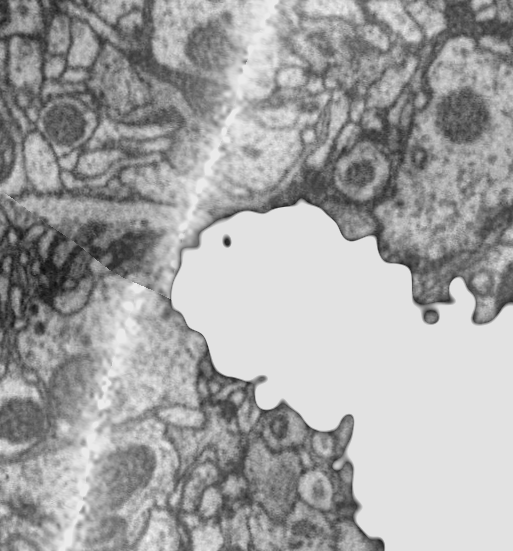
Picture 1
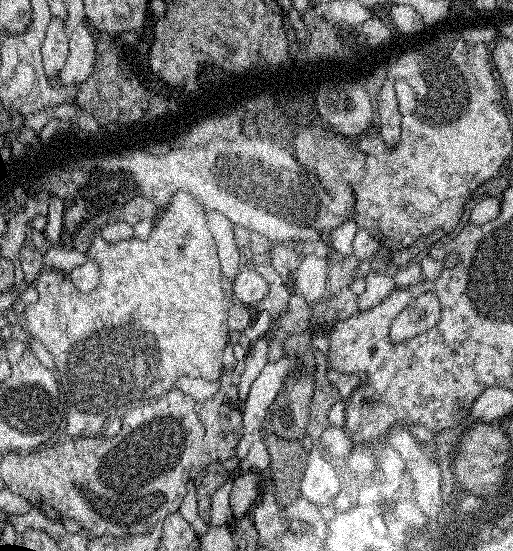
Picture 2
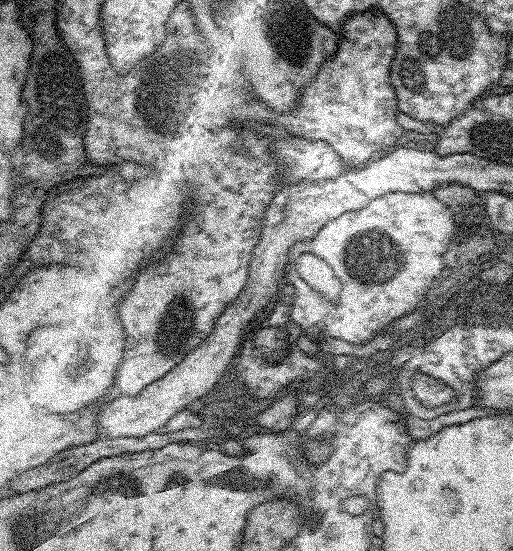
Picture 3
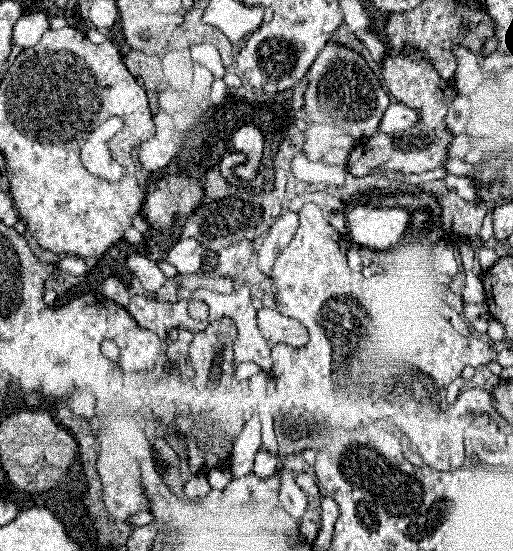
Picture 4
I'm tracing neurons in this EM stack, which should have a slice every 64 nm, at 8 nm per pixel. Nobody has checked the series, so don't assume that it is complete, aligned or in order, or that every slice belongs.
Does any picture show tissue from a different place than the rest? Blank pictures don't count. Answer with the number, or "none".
3

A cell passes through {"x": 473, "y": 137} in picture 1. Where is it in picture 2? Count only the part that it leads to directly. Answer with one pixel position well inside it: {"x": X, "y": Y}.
{"x": 455, "y": 135}

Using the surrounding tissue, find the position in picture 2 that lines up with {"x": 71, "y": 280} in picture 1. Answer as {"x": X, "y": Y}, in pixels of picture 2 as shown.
{"x": 81, "y": 254}

